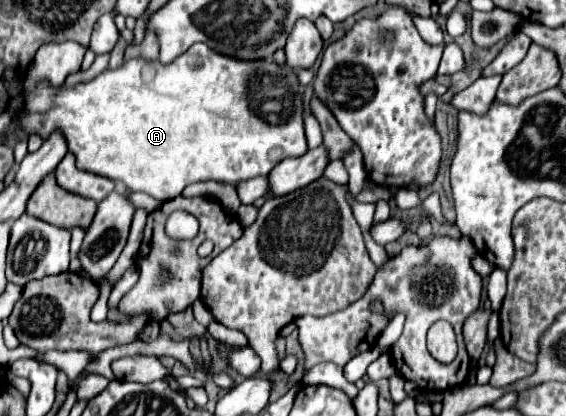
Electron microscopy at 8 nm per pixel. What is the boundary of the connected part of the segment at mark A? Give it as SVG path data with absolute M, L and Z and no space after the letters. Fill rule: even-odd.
M194 44L186 54L182 54L178 60L174 60L172 64L168 64L168 66L164 66L164 64L160 64L160 62L152 62L152 60L146 60L146 58L132 58L132 60L128 60L124 66L120 66L118 70L104 70L102 74L98 74L96 78L92 78L92 80L88 80L88 82L80 82L80 84L76 84L76 86L72 86L72 88L62 88L62 86L50 86L50 82L46 82L46 80L42 80L40 84L36 84L36 88L32 90L32 92L28 92L26 96L24 96L24 100L22 100L22 112L20 112L20 122L18 122L18 128L22 130L22 132L26 132L28 136L32 136L32 134L38 134L38 136L42 136L42 140L48 140L48 136L52 134L52 132L60 132L62 136L64 136L64 140L66 140L66 146L68 146L68 152L70 154L74 154L74 158L76 158L76 168L78 170L84 170L84 172L92 172L92 174L98 174L98 176L104 176L104 178L110 178L110 180L114 180L114 182L122 182L130 192L146 192L148 196L152 196L152 198L156 198L156 200L160 200L160 202L166 202L166 200L172 200L172 198L176 198L178 194L182 194L182 190L188 186L188 184L194 184L194 182L206 182L206 180L216 180L216 182L228 182L228 184L238 184L240 180L250 180L250 178L256 178L256 176L268 176L270 174L270 170L278 164L278 162L282 162L284 158L290 158L290 156L302 156L308 148L306 148L306 136L304 136L304 122L302 122L302 96L300 96L300 84L298 84L298 78L296 78L296 74L286 74L286 64L284 66L278 66L274 60L258 60L258 64L254 64L254 62L242 62L242 60L230 60L228 56L218 56L214 50L210 50L206 44ZM262 116L272 116L272 124L266 120L266 118L262 118Z

